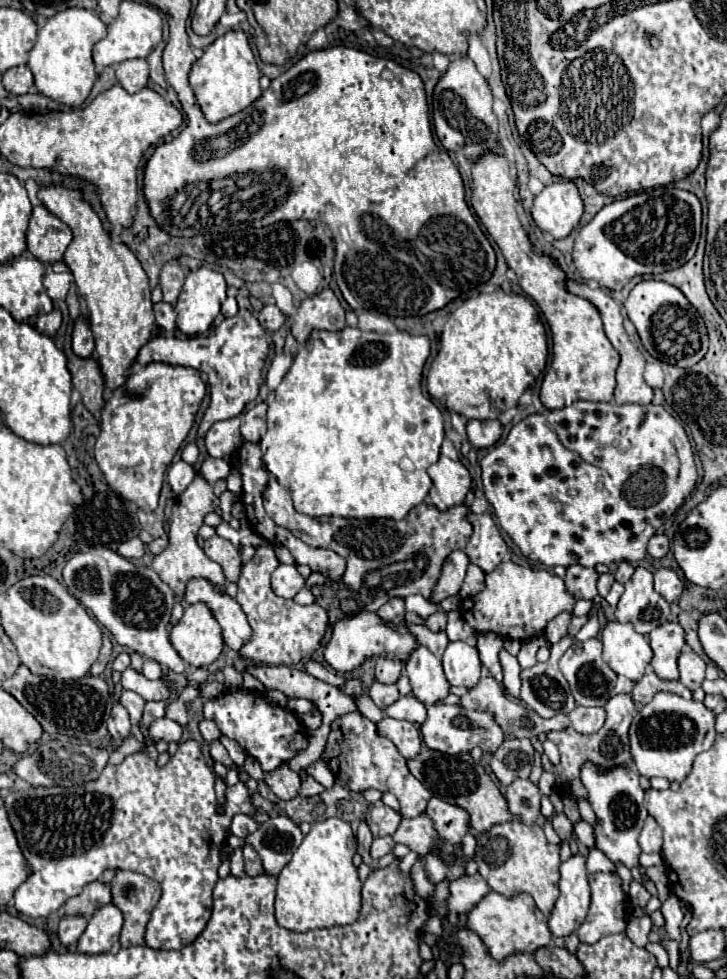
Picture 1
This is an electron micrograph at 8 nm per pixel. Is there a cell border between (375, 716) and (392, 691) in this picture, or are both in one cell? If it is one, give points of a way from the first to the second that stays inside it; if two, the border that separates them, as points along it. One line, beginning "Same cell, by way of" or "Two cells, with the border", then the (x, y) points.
Two cells, with the border (366, 692), (367, 695), (370, 696), (370, 698), (374, 701), (374, 704), (378, 706), (378, 708), (381, 708), (383, 711)

